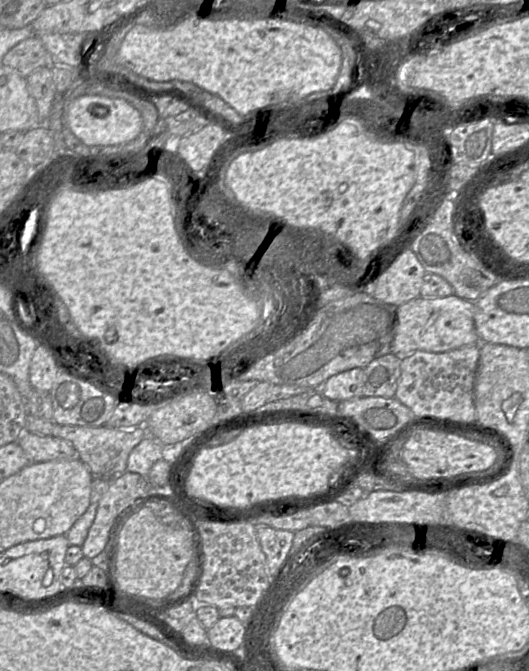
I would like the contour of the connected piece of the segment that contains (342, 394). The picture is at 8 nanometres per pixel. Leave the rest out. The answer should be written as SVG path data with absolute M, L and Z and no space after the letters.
M353 368L329 377L321 392L327 398L340 402L364 396L366 374L363 368Z

